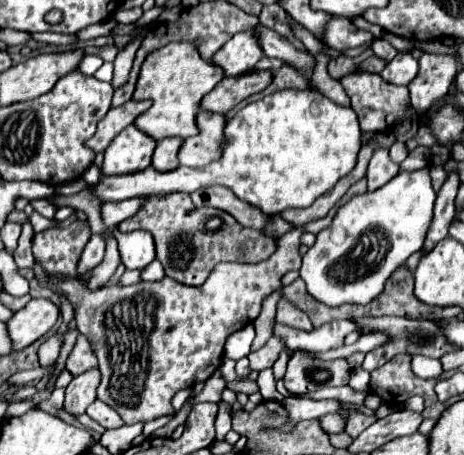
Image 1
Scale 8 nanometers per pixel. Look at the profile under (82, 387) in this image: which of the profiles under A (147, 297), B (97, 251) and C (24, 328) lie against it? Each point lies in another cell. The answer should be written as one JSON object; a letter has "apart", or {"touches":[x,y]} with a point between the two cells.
{"A":{"touches":[98,383]},"B":"apart","C":"apart"}

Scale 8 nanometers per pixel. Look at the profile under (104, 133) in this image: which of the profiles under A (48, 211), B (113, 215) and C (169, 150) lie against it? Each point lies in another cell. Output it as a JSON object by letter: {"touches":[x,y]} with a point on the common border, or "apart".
{"A":"apart","B":"apart","C":"apart"}

